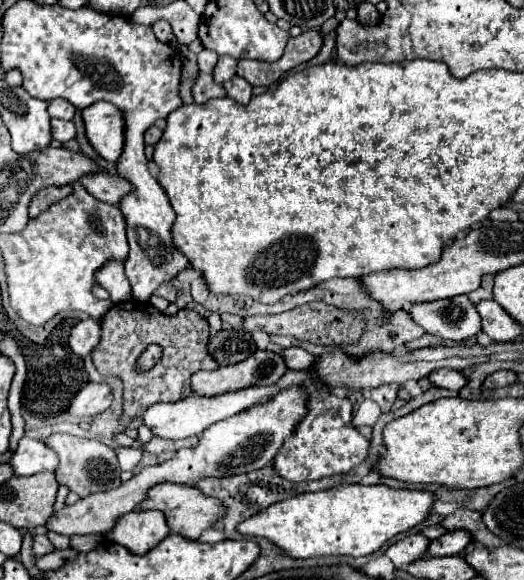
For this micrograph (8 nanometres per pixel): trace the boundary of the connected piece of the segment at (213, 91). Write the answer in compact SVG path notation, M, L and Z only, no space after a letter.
M201 74L199 80L197 80L197 84L193 86L193 98L195 98L197 104L207 104L209 100L223 98L223 96L227 96L223 92L223 86L215 84L215 80L213 80L211 74Z

